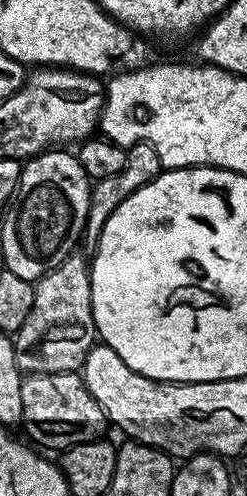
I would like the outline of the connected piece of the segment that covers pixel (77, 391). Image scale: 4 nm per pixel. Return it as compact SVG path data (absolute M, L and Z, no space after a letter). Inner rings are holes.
M35 372L26 375L23 379L21 424L34 445L56 450L98 439L104 433L101 431L107 428L99 402L91 398L91 390L87 390L77 372Z

